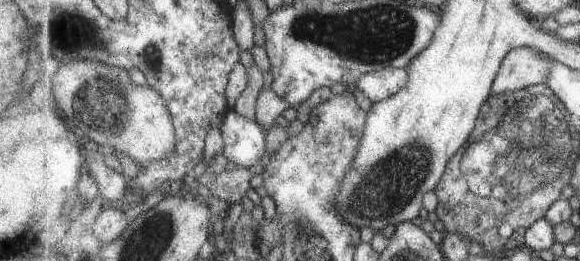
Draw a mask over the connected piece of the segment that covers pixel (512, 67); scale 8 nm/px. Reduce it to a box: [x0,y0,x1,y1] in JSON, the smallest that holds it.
[491,46,552,96]

